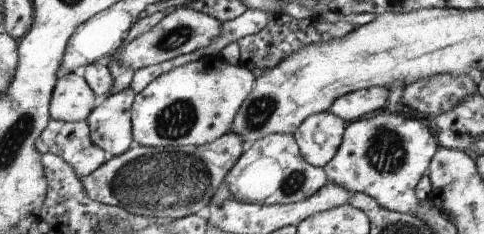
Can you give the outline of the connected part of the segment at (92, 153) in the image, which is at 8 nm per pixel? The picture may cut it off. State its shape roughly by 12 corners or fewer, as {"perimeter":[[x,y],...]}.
{"perimeter":[[52,119],[37,140],[81,180],[108,161],[88,120]]}

